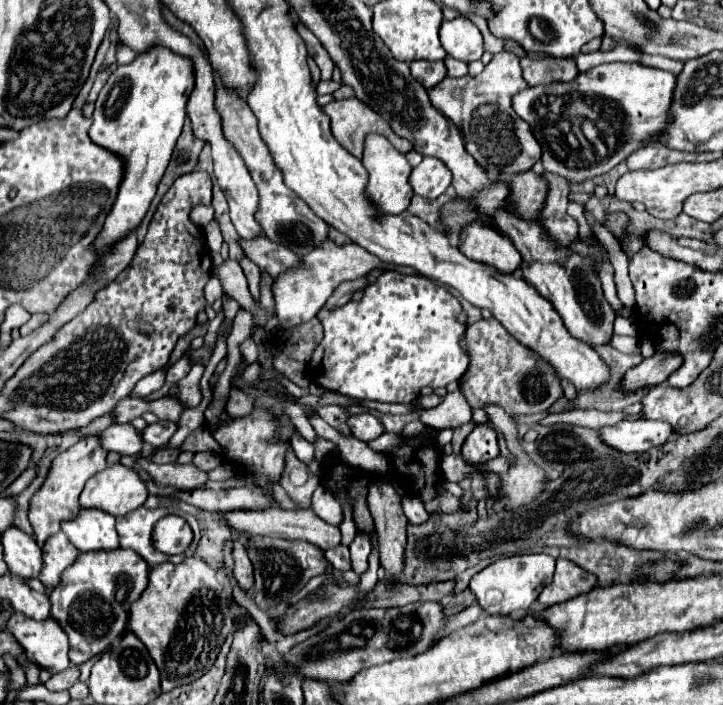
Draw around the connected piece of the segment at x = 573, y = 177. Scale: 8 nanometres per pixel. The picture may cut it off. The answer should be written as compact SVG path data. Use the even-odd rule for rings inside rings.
M600 64L588 72L578 74L572 82L544 84L522 90L514 96L514 110L522 116L542 146L542 164L546 170L554 170L572 184L582 184L588 178L610 172L616 164L624 162L632 152L646 146L650 140L662 136L672 124L672 98L676 88L676 74L648 68L642 64Z

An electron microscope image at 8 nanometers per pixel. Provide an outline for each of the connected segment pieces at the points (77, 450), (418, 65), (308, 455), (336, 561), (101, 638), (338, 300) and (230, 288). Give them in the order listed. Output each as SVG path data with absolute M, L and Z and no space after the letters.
M84 436L80 438L72 448L68 448L66 452L58 454L52 462L50 474L44 482L44 486L34 494L30 510L28 510L28 518L30 524L38 536L38 544L42 546L44 540L52 534L56 534L60 530L60 522L72 518L78 510L80 510L80 494L84 490L84 484L88 478L92 478L96 472L100 472L102 468L106 468L106 450L102 448L100 436Z
M416 60L410 64L412 76L426 88L434 88L438 82L446 78L446 68L444 62L428 62L428 60Z
M294 430L294 434L290 436L290 446L294 448L296 456L298 456L302 462L308 462L308 460L314 458L314 448L312 448L312 444L310 444L306 438L302 438L298 430Z
M340 544L340 546L336 546L336 548L330 548L330 550L326 550L324 554L326 554L326 558L330 560L330 564L332 564L336 570L352 570L348 546Z
M122 548L80 552L74 564L62 572L58 588L54 588L50 594L50 616L58 620L70 638L72 664L78 666L92 656L102 654L120 638L126 628L132 602L138 600L148 586L148 572L150 568L142 556Z
M360 278L360 280L348 280L348 282L342 282L336 290L334 290L334 294L328 298L328 302L326 302L326 308L338 308L338 306L344 306L346 302L350 302L350 296L352 296L352 292L354 290L358 290L358 288L364 288L364 280Z
M228 259L216 268L216 276L220 278L224 292L226 292L228 296L232 296L244 310L256 312L260 326L264 326L266 314L264 314L264 310L262 310L260 306L256 306L256 302L252 300L252 296L250 296L250 292L248 292L248 282L246 282L246 276L244 276L242 268L240 268L238 264L236 264L236 268L234 268L234 260Z

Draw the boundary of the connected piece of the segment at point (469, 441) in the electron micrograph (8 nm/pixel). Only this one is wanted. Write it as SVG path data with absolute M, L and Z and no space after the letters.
M476 426L472 434L466 438L462 444L462 458L468 464L484 464L492 458L496 458L498 452L498 442L496 442L496 432L488 426Z

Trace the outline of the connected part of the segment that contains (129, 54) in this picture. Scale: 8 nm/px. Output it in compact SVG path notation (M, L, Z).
M123 43L116 45L116 63L118 65L129 64L136 56L137 54Z

